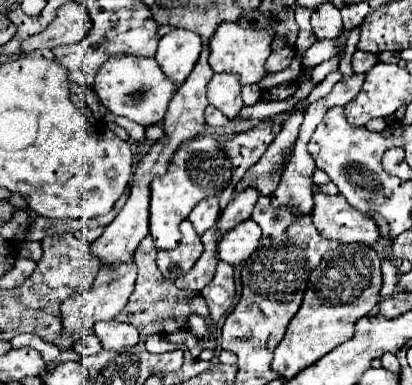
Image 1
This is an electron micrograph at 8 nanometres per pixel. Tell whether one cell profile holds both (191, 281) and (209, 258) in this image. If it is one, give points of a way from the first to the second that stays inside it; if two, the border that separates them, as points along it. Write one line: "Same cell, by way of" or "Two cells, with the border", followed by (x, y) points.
Same cell, by way of (190, 279)

